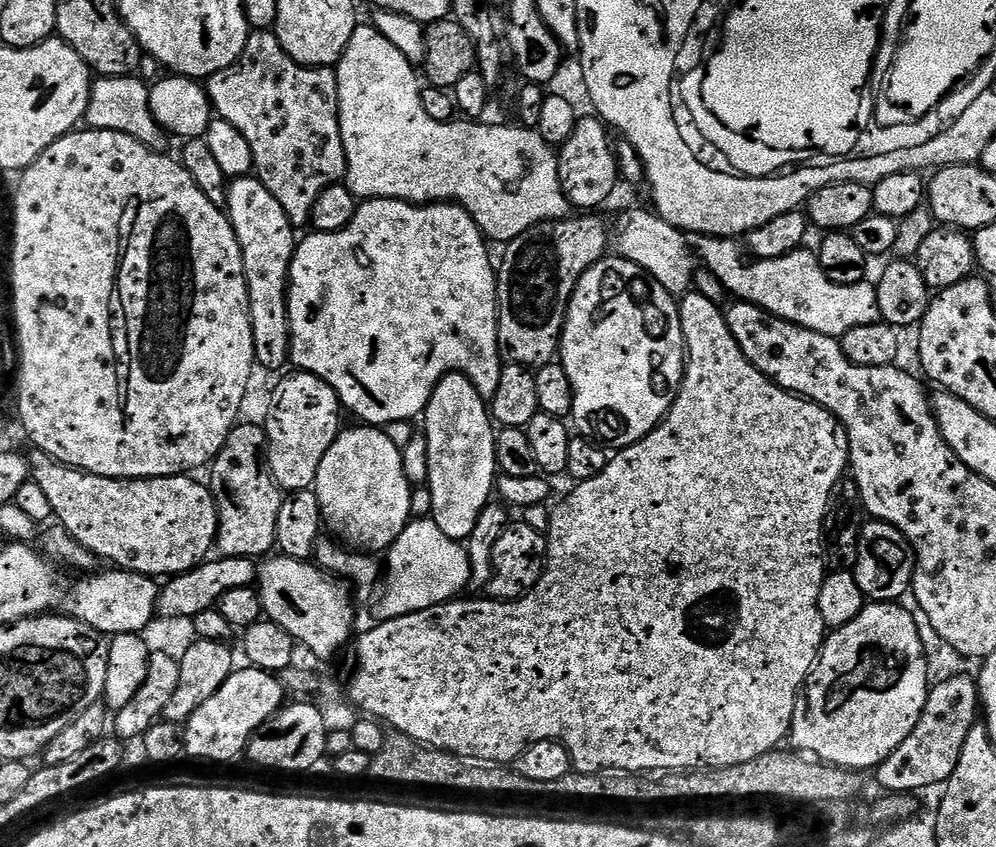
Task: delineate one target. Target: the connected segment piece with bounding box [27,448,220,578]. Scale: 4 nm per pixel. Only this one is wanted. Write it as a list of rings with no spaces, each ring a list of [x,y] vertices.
[[[34,448],[28,454],[29,477],[40,486],[49,499],[53,517],[79,544],[97,559],[110,560],[121,571],[142,573],[153,578],[168,578],[189,572],[203,563],[215,547],[220,519],[211,487],[181,474],[138,480],[116,480],[108,476],[89,474],[78,468],[60,464],[44,451]]]

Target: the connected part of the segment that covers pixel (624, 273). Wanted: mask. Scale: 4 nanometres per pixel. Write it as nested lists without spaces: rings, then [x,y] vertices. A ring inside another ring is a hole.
[[[619,254],[605,255],[604,259],[594,266],[590,266],[586,270],[586,274],[582,274],[582,278],[574,290],[572,301],[568,304],[568,313],[564,319],[564,333],[560,335],[558,360],[566,370],[566,378],[570,378],[570,386],[572,387],[572,414],[570,420],[574,428],[574,423],[576,423],[577,429],[575,428],[575,431],[583,439],[591,440],[592,443],[599,444],[608,450],[628,448],[630,445],[636,444],[639,440],[651,434],[660,425],[661,420],[672,409],[672,403],[676,401],[676,396],[680,392],[680,383],[684,381],[686,345],[684,343],[684,335],[682,334],[682,326],[680,325],[680,310],[677,301],[651,274],[646,270],[642,270],[642,266],[625,260]]]

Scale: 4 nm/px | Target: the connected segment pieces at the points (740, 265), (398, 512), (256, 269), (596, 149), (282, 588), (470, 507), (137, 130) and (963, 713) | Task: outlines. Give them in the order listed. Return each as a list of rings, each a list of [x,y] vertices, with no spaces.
[[[697,235],[694,240],[695,255],[702,264],[704,259],[709,274],[732,295],[732,298],[758,306],[806,330],[839,338],[854,330],[854,326],[875,324],[881,319],[875,283],[830,282],[830,278],[826,278],[822,270],[819,255],[815,251],[804,251],[797,250],[782,257],[758,260],[749,255],[735,239],[726,236]]]
[[[356,426],[341,431],[318,466],[314,491],[327,531],[349,549],[365,554],[383,553],[412,519],[410,498],[414,491],[402,470],[400,450],[376,426]]]
[[[252,174],[240,176],[229,183],[226,215],[228,221],[232,223],[232,229],[238,238],[238,246],[242,250],[242,262],[250,298],[256,362],[261,369],[264,367],[276,372],[284,363],[286,365],[289,363],[292,355],[292,331],[288,325],[288,271],[292,265],[292,256],[296,252],[298,232],[286,218],[286,210],[278,206],[274,194],[270,194],[270,190],[266,190],[266,186],[262,186],[262,182]]]
[[[595,115],[577,119],[573,133],[559,145],[560,181],[562,190],[569,205],[576,210],[596,210],[599,204],[604,204],[612,196],[616,188],[616,180],[621,179],[617,167],[617,153],[614,144],[608,141],[609,129],[603,120]]]
[[[283,554],[265,559],[258,568],[263,615],[290,633],[297,645],[304,647],[305,644],[320,660],[338,655],[347,646],[348,639],[349,644],[353,639],[352,600],[347,590],[339,579],[333,578],[315,563],[295,560]]]
[[[452,372],[438,382],[432,392],[428,405],[424,407],[422,434],[428,443],[430,470],[428,471],[427,489],[432,499],[431,520],[446,534],[446,538],[454,538],[461,542],[467,541],[474,530],[474,522],[478,522],[478,514],[493,499],[498,479],[496,467],[496,434],[494,421],[490,415],[489,405],[478,394],[478,390],[461,372]]]
[[[135,75],[106,76],[93,79],[88,109],[84,115],[88,128],[114,130],[142,142],[151,152],[167,153],[169,133],[165,132],[150,110],[149,85]]]
[[[948,676],[941,684],[933,683],[918,726],[875,769],[883,791],[920,794],[947,782],[954,774],[954,766],[958,766],[958,758],[962,758],[966,734],[978,723],[980,707],[980,689],[973,677],[971,680],[968,676]]]

